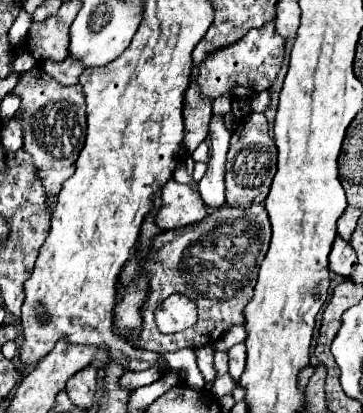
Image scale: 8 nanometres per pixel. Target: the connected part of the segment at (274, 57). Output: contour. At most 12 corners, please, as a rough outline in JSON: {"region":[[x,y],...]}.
{"region":[[274,21],[206,55],[196,73],[214,101],[270,89],[286,41]]}

